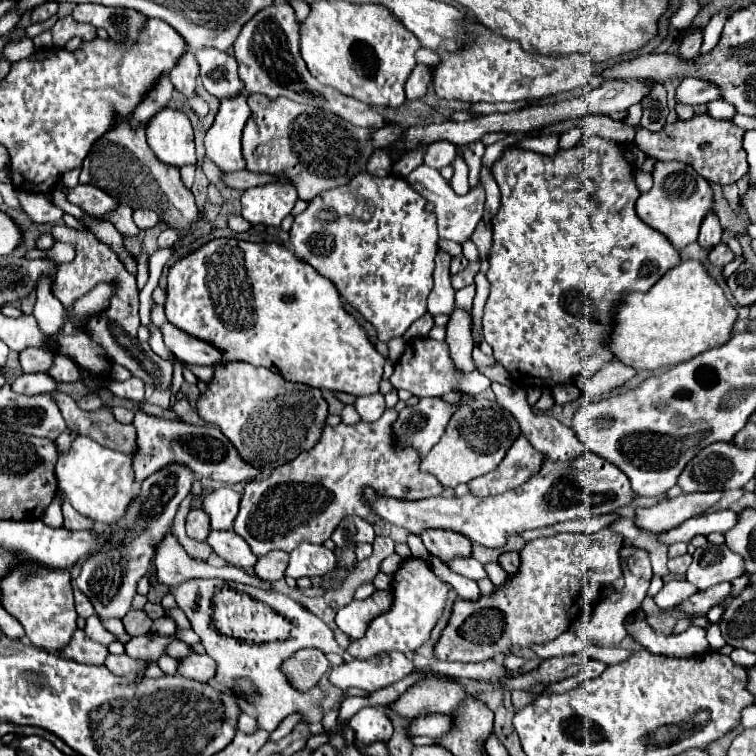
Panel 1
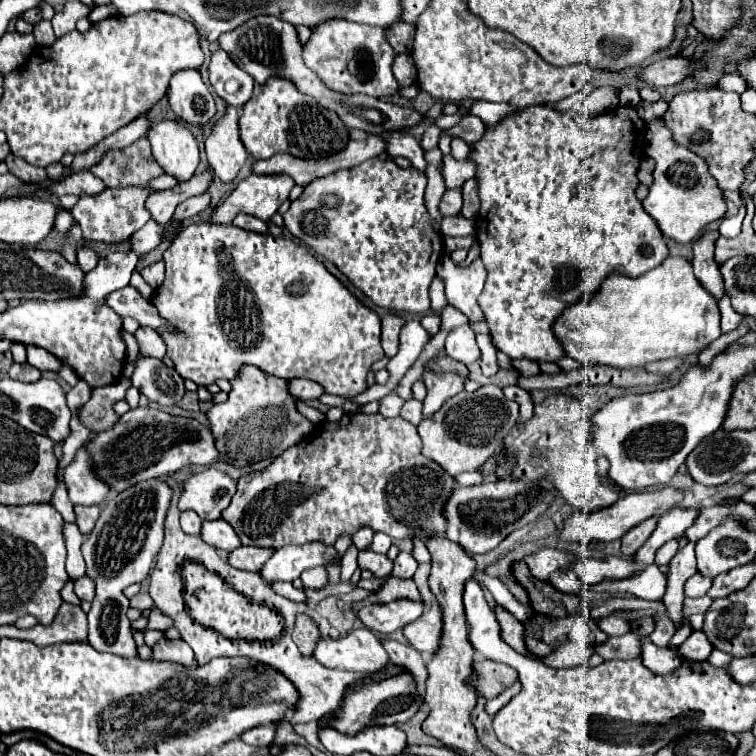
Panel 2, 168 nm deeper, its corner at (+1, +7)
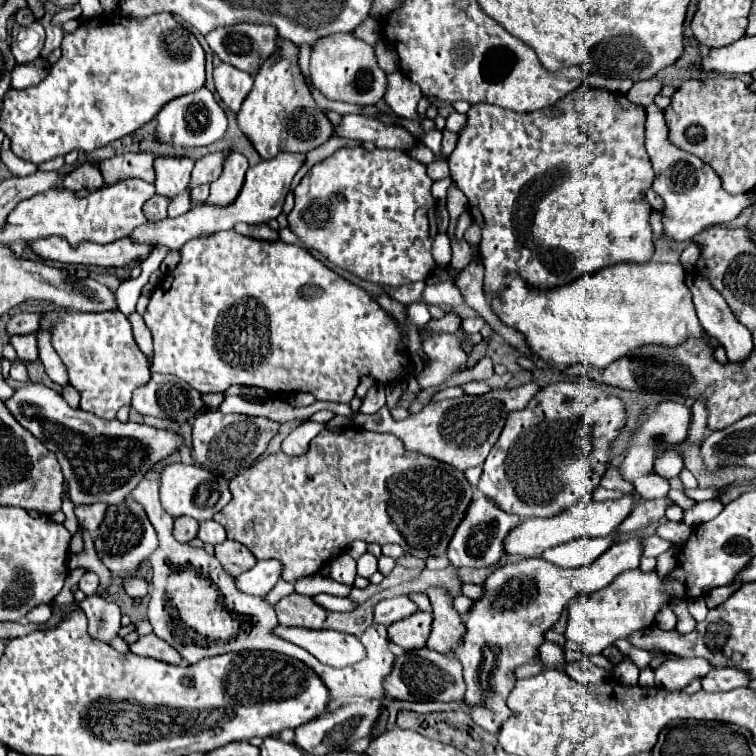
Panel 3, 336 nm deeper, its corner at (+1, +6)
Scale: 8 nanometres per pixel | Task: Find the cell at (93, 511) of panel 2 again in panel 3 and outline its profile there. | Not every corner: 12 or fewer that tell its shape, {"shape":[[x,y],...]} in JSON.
{"shape":[[106,503],[76,505],[74,513],[90,535],[102,523]]}

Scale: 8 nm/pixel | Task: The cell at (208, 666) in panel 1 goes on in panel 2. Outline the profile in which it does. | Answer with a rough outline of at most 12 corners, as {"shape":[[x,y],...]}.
{"shape":[[160,640],[152,646],[154,660],[196,666],[184,640]]}

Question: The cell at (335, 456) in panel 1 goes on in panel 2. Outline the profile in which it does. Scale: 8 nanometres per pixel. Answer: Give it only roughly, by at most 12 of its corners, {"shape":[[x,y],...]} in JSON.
{"shape":[[322,422],[238,478],[246,546],[444,534],[416,426]]}

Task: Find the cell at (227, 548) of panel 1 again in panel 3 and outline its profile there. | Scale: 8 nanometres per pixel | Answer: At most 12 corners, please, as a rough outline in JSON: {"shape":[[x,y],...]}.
{"shape":[[200,523],[198,539],[210,545],[226,541],[220,523]]}

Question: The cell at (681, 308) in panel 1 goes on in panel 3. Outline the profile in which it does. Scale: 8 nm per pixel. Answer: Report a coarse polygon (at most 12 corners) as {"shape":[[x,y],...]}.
{"shape":[[680,263],[486,299],[554,365],[716,341]]}

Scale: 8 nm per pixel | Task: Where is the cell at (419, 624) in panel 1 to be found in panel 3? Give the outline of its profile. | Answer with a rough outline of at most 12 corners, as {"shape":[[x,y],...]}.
{"shape":[[408,597],[380,601],[374,623],[384,627],[418,611]]}

